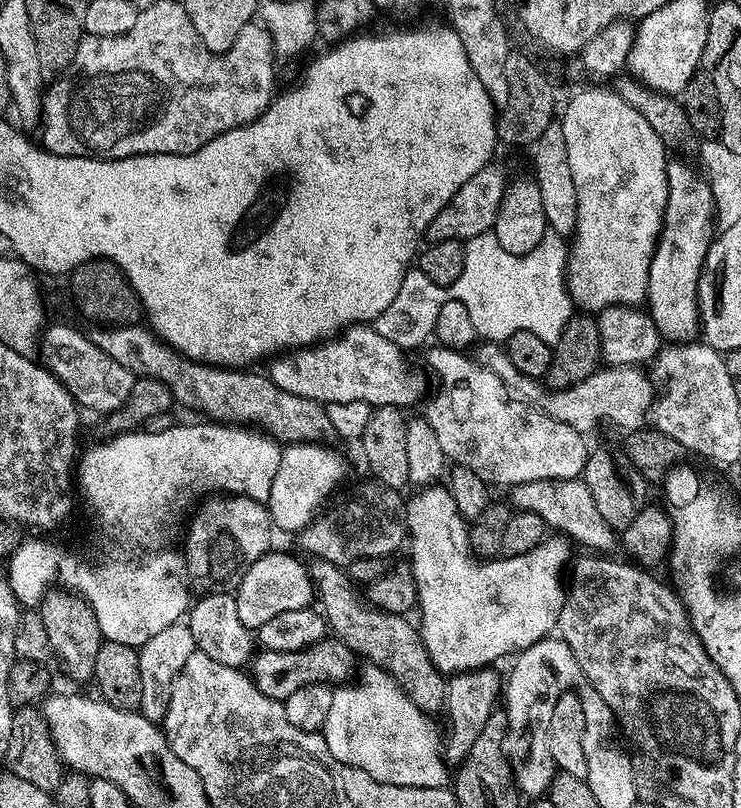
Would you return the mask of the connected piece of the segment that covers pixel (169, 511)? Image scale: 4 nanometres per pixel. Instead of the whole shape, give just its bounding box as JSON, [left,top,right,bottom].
[6,422,344,649]

